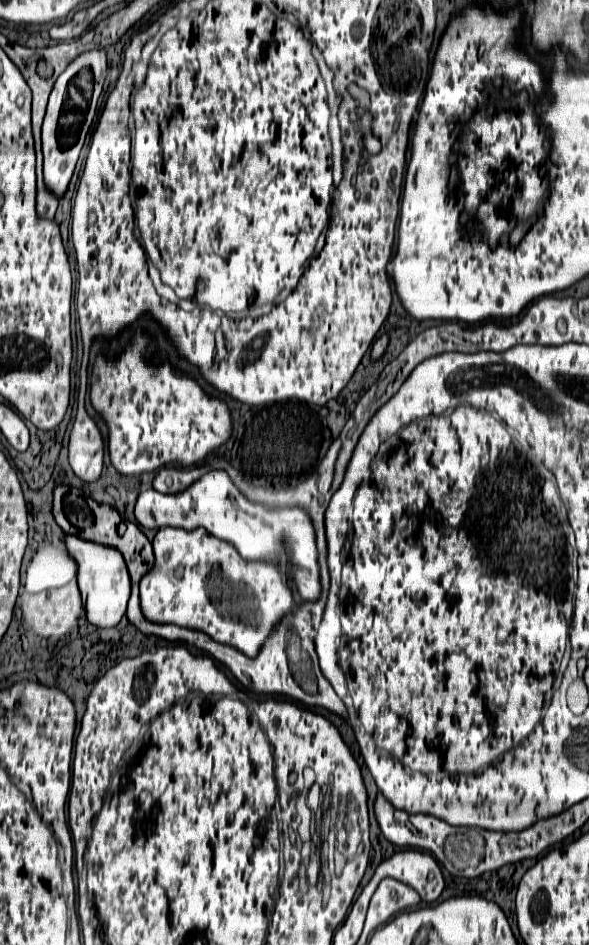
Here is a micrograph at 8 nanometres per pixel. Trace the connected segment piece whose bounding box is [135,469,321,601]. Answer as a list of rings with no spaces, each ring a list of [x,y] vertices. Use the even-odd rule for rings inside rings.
[[[209,471],[201,477],[201,481],[189,485],[183,493],[163,495],[157,491],[143,491],[135,505],[135,517],[139,525],[147,529],[181,527],[191,531],[197,527],[205,527],[211,535],[233,543],[239,555],[243,555],[243,559],[247,561],[283,561],[287,559],[285,551],[291,549],[289,563],[293,565],[297,591],[305,601],[317,601],[321,595],[315,529],[311,517],[307,517],[307,511],[299,507],[267,507],[247,501],[247,497],[239,493],[227,471]]]

